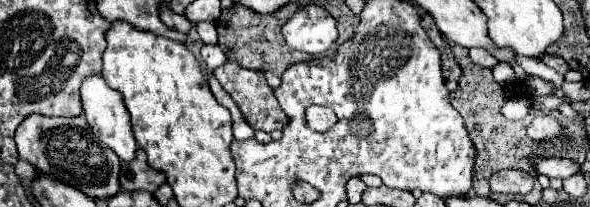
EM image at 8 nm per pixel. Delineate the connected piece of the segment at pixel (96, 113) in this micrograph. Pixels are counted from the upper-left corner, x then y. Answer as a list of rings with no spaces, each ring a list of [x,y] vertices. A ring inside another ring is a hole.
[[[93,74],[85,80],[85,84],[81,84],[81,106],[83,106],[83,116],[89,124],[89,128],[93,130],[93,134],[101,142],[105,142],[123,162],[133,160],[133,156],[137,152],[137,144],[135,144],[135,136],[133,136],[131,116],[123,104],[121,92],[115,92],[113,88],[109,88],[101,74]]]

